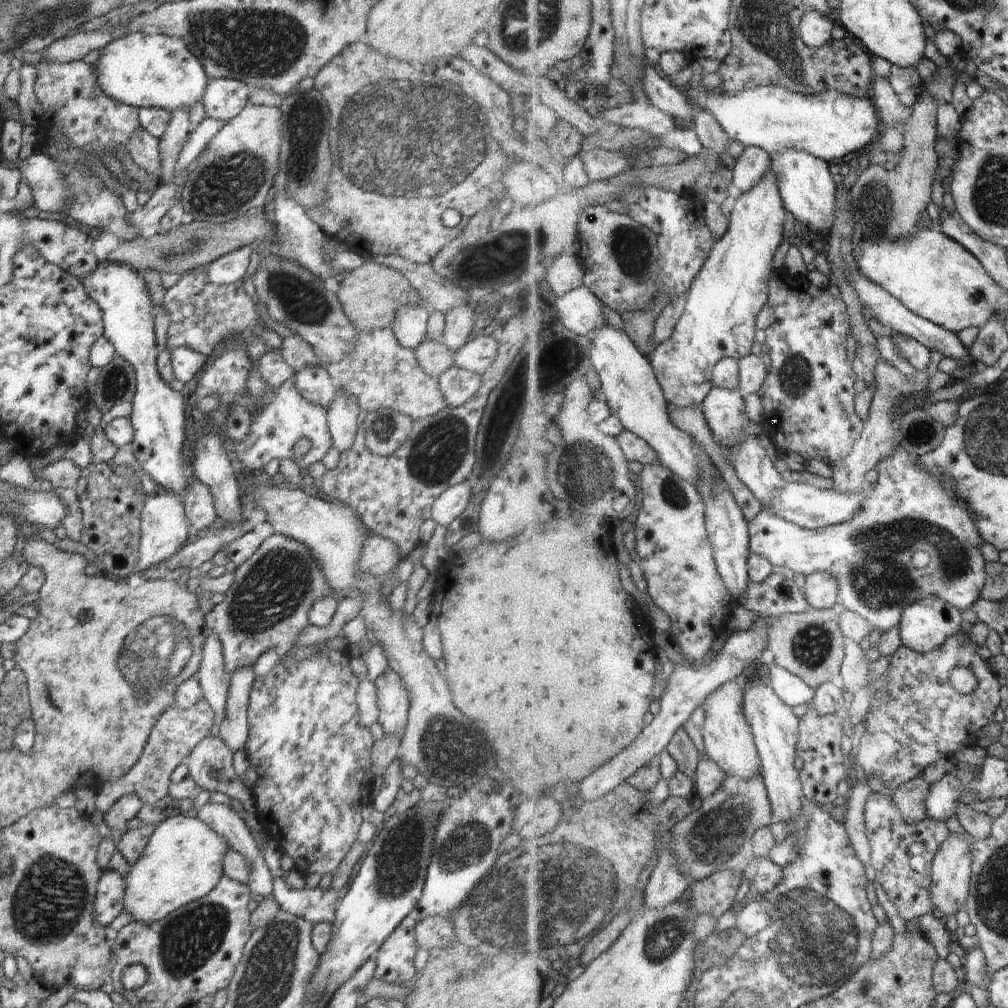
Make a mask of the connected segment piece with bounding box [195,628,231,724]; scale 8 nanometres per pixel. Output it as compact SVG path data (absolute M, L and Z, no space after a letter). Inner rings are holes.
M205 628L203 653L195 677L203 690L203 698L213 710L214 724L222 722L231 676L225 671L222 645L217 636Z

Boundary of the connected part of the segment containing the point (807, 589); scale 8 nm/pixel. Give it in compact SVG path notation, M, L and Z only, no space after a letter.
M820 571L810 575L803 588L811 608L832 609L839 602L841 586L833 572Z

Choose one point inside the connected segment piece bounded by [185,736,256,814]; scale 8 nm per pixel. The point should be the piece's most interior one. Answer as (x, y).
(210, 763)

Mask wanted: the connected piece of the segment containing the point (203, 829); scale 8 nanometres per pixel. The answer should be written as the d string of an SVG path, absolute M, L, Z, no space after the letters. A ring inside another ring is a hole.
M194 813L168 816L150 836L146 848L139 859L130 865L125 880L124 910L132 914L133 921L153 923L162 920L177 908L205 897L212 892L223 874L222 859L228 848L226 839L214 832L205 822L198 819Z

